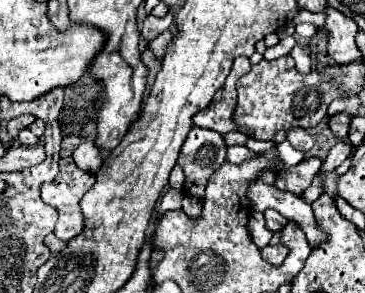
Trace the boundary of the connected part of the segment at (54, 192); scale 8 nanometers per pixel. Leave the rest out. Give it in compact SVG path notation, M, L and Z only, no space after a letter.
M73 158L59 160L59 174L53 182L41 186L41 198L59 212L55 236L61 240L75 238L83 230L83 214L79 200L95 184L95 176L79 170Z

